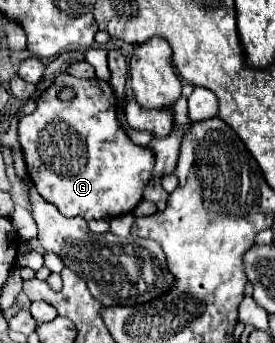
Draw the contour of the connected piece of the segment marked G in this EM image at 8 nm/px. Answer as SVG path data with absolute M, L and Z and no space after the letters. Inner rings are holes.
M58 74L48 90L42 92L38 106L32 114L22 116L18 124L18 140L26 158L28 176L36 184L44 200L52 202L64 216L82 216L84 220L110 220L132 212L140 200L142 190L152 174L154 156L150 148L140 148L128 140L124 128L116 118L116 98L108 82L92 78L80 80L74 76ZM70 88L76 92L72 100L60 100L60 92Z

